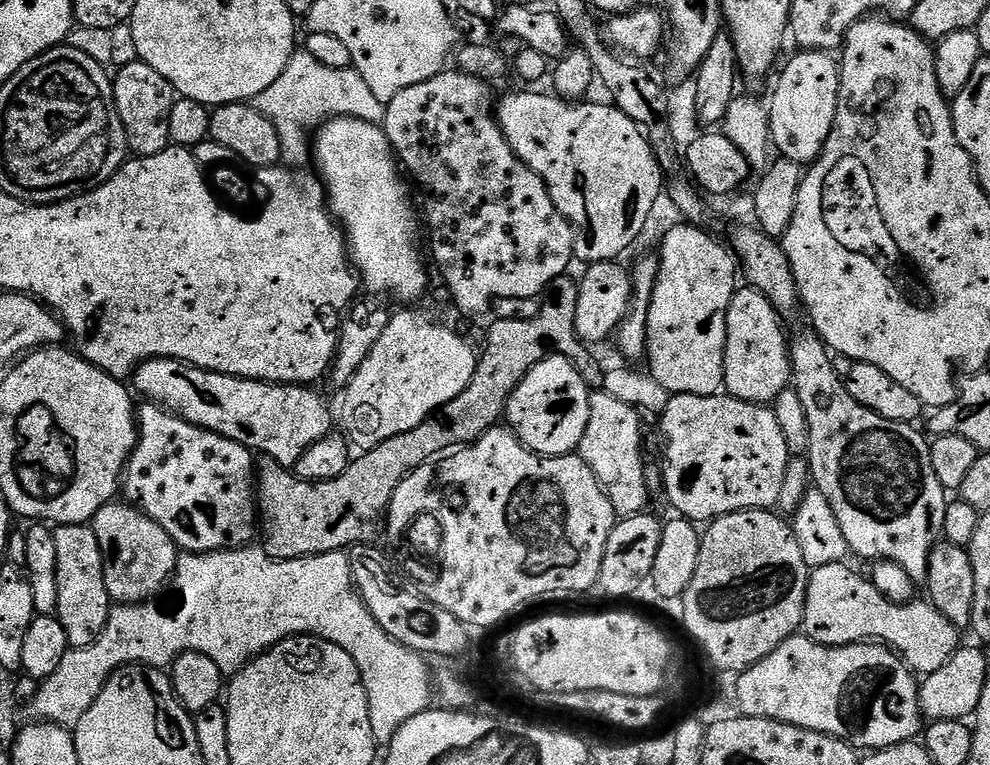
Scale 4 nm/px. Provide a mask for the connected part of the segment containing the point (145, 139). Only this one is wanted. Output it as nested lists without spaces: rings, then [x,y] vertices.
[[[133,59],[133,64],[124,64],[112,81],[116,109],[128,139],[128,150],[133,157],[162,154],[170,146],[170,110],[174,110],[178,93],[154,70],[154,66],[143,60]]]

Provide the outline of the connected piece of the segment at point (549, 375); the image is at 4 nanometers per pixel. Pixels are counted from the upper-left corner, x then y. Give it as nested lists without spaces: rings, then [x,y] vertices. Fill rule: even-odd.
[[[549,354],[526,374],[526,378],[522,378],[522,382],[518,382],[514,394],[510,394],[508,404],[504,407],[503,419],[531,452],[539,456],[570,456],[579,449],[582,434],[586,434],[586,426],[590,426],[591,401],[592,392],[582,374],[578,374],[576,365],[564,356]]]

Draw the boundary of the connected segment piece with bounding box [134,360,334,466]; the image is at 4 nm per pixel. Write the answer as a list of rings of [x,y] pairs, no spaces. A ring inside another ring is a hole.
[[[148,360],[145,364],[141,364],[134,373],[134,381],[136,380],[135,391],[144,395],[145,401],[153,404],[159,404],[161,408],[165,408],[168,412],[173,412],[178,418],[182,418],[186,422],[190,422],[199,428],[210,430],[214,434],[222,434],[222,438],[230,438],[234,442],[238,442],[242,446],[252,449],[253,453],[263,454],[274,458],[274,462],[285,466],[295,466],[298,458],[302,458],[302,454],[306,454],[306,450],[310,450],[315,444],[325,439],[333,431],[332,416],[334,420],[334,412],[328,409],[328,404],[319,396],[318,393],[312,392],[311,387],[301,386],[299,384],[267,384],[264,380],[247,380],[246,378],[238,378],[237,376],[227,376],[226,374],[218,374],[217,372],[208,372],[204,368],[196,368],[192,364],[183,364],[181,360]]]

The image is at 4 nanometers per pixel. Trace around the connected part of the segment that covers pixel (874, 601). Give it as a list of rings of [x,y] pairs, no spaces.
[[[841,562],[811,569],[802,625],[806,635],[832,648],[841,648],[843,644],[883,642],[921,677],[942,670],[961,647],[961,629],[955,628],[931,602],[895,604],[882,598],[867,575],[859,576],[846,565]]]

